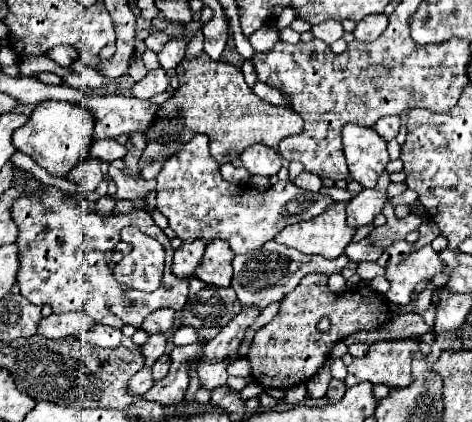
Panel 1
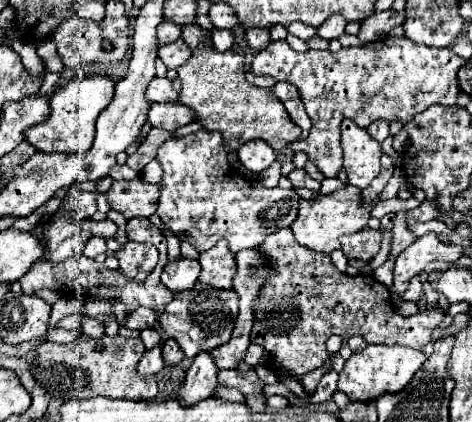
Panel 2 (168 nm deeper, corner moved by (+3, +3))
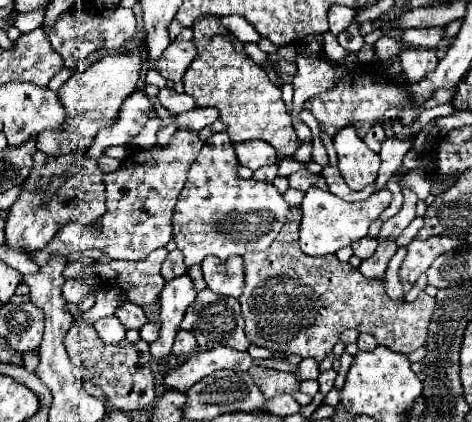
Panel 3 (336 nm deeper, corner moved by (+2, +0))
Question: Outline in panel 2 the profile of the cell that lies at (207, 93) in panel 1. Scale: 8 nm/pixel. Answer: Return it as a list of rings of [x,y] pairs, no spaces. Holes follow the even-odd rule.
[[[196,24],[182,28],[182,40],[192,50],[192,56],[176,70],[182,82],[178,102],[194,110],[194,118],[204,130],[218,130],[228,150],[234,152],[250,140],[264,140],[274,150],[282,150],[288,142],[300,138],[302,130],[292,122],[284,104],[268,88],[256,88],[244,78],[246,62],[240,54],[232,50],[214,52],[210,30]]]

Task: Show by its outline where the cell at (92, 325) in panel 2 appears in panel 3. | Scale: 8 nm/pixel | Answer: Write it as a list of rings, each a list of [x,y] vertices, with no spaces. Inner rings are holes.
[[[115,315],[99,319],[95,323],[95,329],[105,343],[119,343],[125,339],[125,333],[127,333],[127,329],[121,325],[121,321]]]

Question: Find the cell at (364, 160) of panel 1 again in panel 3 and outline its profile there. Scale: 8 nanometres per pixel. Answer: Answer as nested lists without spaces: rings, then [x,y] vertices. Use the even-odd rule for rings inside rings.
[[[355,127],[341,129],[333,137],[333,145],[337,151],[339,171],[353,191],[361,191],[363,187],[375,183],[381,159],[363,143],[363,139],[357,137]]]

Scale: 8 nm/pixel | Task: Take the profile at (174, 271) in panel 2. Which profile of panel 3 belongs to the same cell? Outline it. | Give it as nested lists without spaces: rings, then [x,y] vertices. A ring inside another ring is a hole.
[[[181,275],[165,283],[161,291],[161,329],[159,339],[151,343],[153,357],[165,357],[171,353],[171,345],[175,341],[177,331],[181,329],[181,319],[187,307],[195,301],[197,289],[189,275]]]

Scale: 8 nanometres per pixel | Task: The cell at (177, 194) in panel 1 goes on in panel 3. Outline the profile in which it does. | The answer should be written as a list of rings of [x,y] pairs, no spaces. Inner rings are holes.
[[[215,133],[205,141],[199,157],[189,167],[185,187],[171,217],[173,239],[177,249],[181,249],[189,271],[193,265],[201,265],[207,255],[225,261],[231,255],[265,251],[285,225],[287,213],[289,205],[273,183],[239,177],[235,149],[229,135]]]

